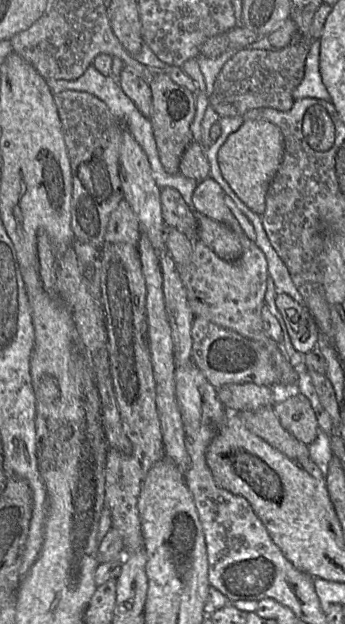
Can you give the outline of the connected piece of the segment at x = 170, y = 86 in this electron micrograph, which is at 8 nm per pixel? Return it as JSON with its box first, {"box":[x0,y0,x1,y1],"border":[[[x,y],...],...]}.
{"box":[149,71,196,174],"border":[[[158,71],[149,81],[152,92],[152,107],[149,120],[152,124],[158,155],[168,174],[178,173],[180,158],[193,141],[190,125],[196,112],[196,94],[176,84],[165,71]]]}

